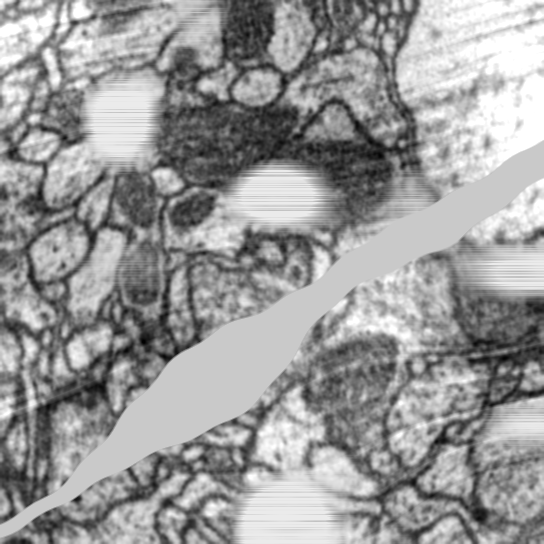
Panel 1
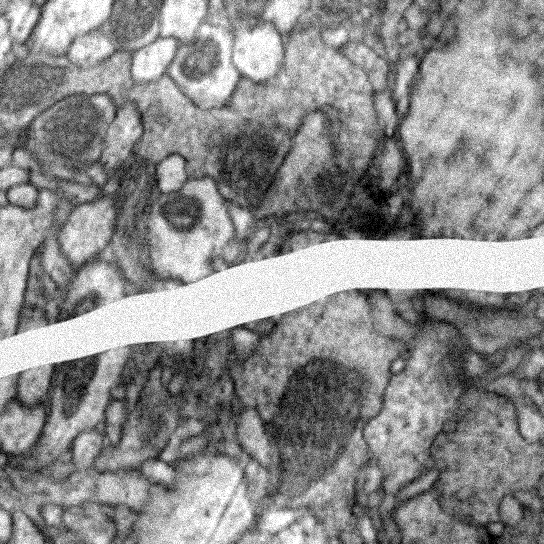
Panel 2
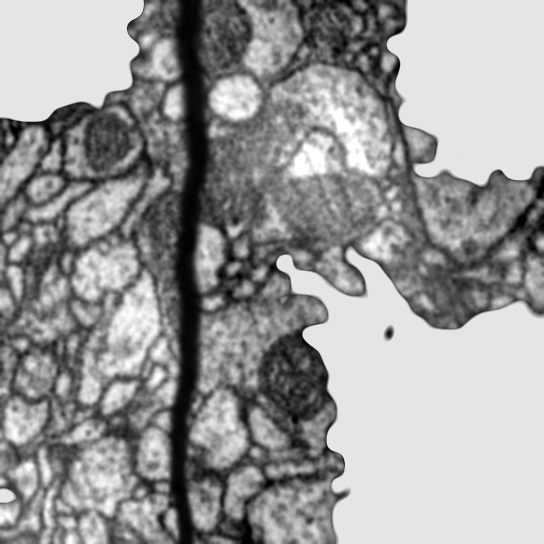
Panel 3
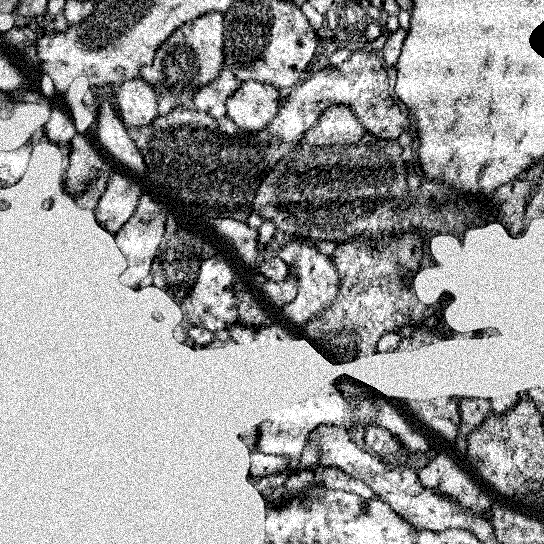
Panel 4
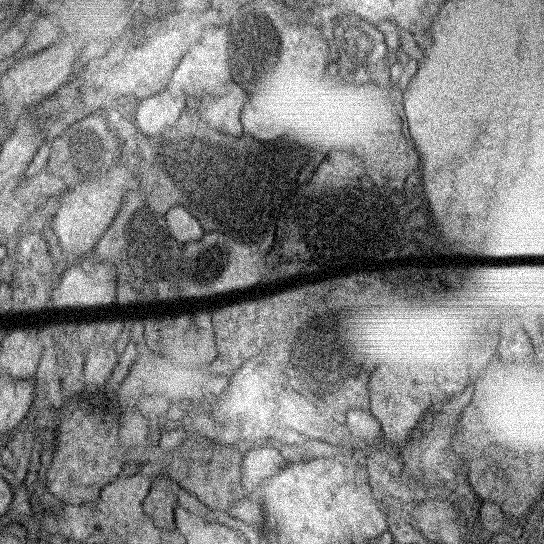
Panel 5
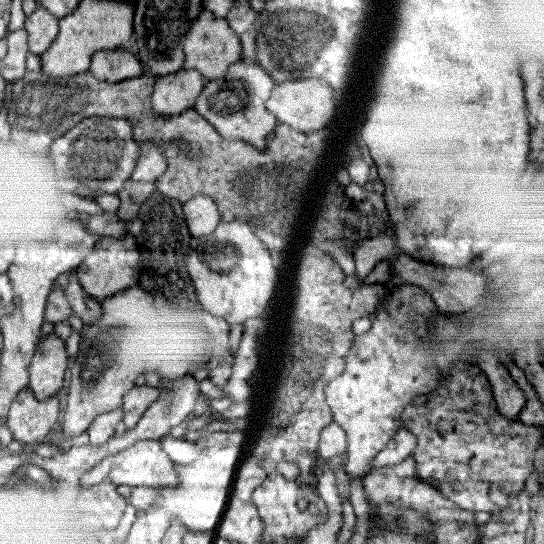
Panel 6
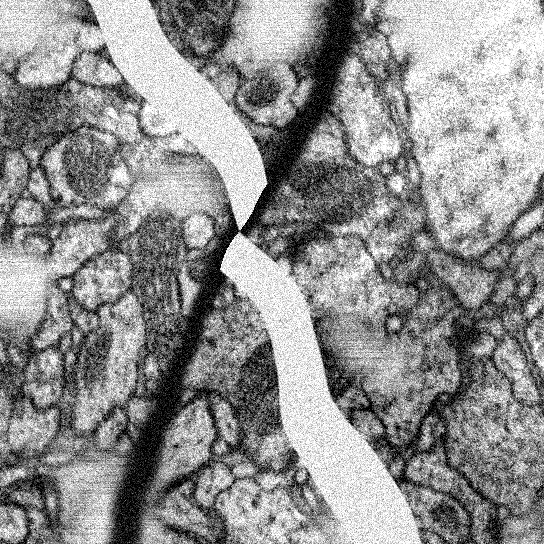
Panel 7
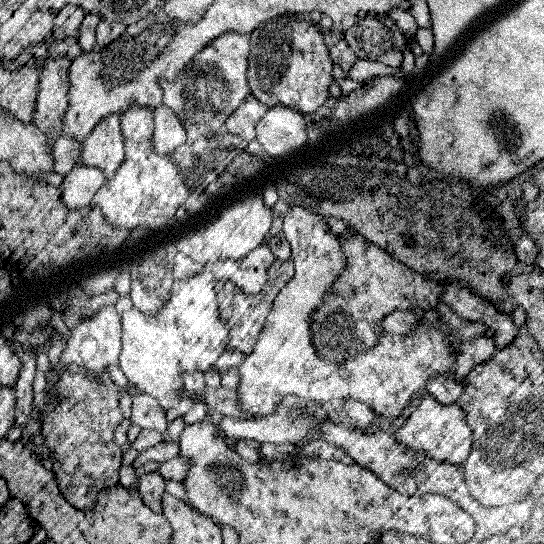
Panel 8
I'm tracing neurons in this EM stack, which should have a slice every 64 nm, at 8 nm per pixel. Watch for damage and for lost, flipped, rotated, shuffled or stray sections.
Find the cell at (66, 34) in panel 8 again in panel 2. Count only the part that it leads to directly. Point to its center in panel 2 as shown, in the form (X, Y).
(23, 16)

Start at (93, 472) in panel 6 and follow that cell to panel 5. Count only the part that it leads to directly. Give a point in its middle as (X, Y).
(202, 476)

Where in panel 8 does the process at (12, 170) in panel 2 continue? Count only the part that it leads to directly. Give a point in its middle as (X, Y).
(78, 189)

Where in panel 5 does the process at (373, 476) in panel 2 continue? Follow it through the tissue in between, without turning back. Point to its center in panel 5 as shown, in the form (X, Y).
(362, 424)

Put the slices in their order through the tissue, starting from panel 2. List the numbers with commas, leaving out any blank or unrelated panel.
2, 6, 7, 3, 5, 1, 4, 8

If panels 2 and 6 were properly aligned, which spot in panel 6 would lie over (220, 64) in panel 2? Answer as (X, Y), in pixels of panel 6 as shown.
(253, 107)

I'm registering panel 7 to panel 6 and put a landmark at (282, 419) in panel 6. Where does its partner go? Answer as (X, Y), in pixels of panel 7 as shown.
(266, 431)

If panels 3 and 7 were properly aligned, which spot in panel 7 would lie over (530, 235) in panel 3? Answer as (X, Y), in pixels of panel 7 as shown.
(532, 221)

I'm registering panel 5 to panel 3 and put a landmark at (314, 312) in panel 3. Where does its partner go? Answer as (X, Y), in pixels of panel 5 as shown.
(332, 294)

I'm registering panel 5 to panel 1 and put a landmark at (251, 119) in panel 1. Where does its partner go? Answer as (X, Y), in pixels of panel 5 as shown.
(264, 154)

